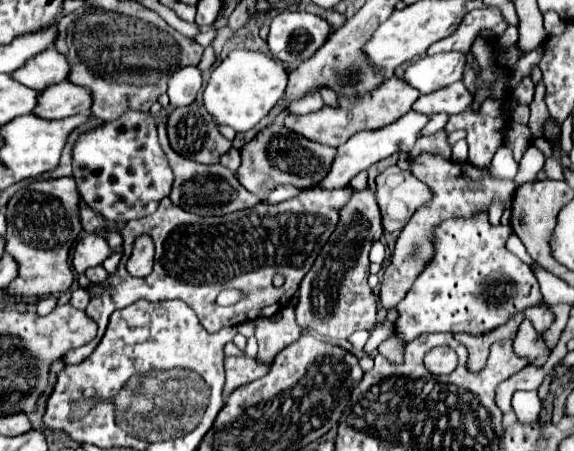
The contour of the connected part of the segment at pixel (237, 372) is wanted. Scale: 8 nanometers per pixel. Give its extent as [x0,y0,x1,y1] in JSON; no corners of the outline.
[223,355,269,399]

